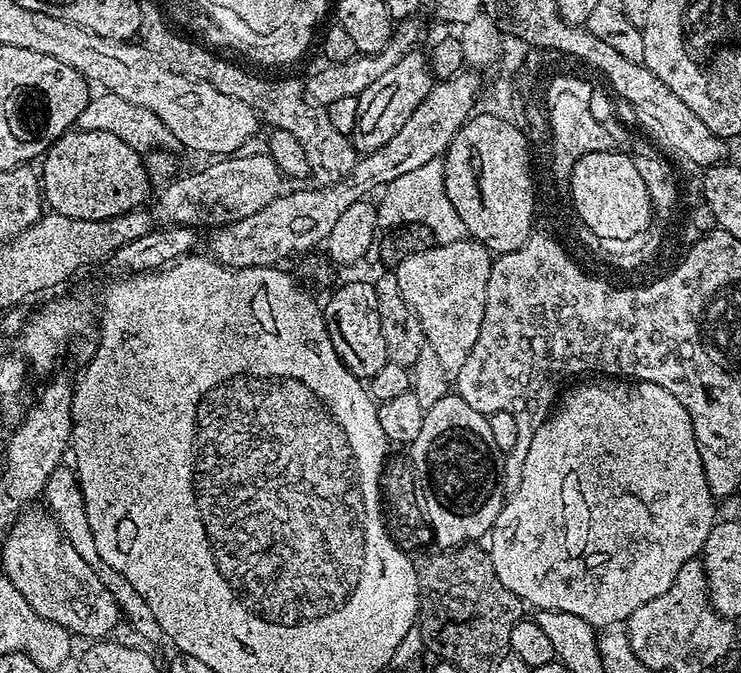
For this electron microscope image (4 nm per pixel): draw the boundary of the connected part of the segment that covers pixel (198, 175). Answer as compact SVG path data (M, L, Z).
M266 154L244 155L216 158L208 162L212 164L197 172L169 179L165 183L168 185L160 192L160 201L154 207L155 219L168 226L211 230L222 224L233 224L242 218L250 218L250 214L255 214L257 210L262 210L262 206L274 202L274 198L282 192L280 168Z

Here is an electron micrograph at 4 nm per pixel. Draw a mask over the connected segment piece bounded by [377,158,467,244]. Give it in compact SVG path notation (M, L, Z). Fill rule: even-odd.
M440 158L432 159L388 184L382 192L384 198L377 207L377 227L382 230L397 228L410 222L422 222L434 231L437 244L449 244L465 239L467 228L454 204L445 192L445 170Z

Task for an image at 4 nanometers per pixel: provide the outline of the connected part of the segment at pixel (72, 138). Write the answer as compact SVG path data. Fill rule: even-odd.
M69 130L42 157L42 187L47 207L83 220L113 220L145 203L150 171L143 155L112 133Z

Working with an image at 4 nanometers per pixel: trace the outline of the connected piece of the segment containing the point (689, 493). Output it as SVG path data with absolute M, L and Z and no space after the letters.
M597 380L600 380L597 384L580 384L572 389L569 387L548 420L542 422L534 438L530 438L530 450L526 454L526 462L522 462L522 482L518 485L518 490L514 490L514 494L505 499L504 509L494 522L490 533L490 551L494 570L498 578L502 578L502 586L506 586L506 590L514 593L525 605L533 604L533 609L542 612L578 614L578 618L586 618L586 622L590 622L593 628L608 630L623 625L630 614L638 610L638 606L646 606L646 602L658 598L658 594L666 594L674 578L678 578L678 570L682 570L686 562L697 559L703 553L706 538L718 523L718 500L712 495L706 474L702 470L702 454L698 454L698 442L694 438L690 414L686 414L686 406L682 406L682 402L678 402L670 390L662 390L662 386L645 380Z

